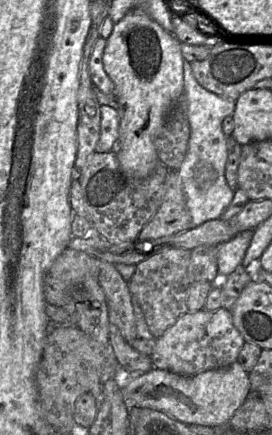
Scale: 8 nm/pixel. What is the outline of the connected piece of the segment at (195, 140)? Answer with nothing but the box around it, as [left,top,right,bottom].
[178,60,236,227]

